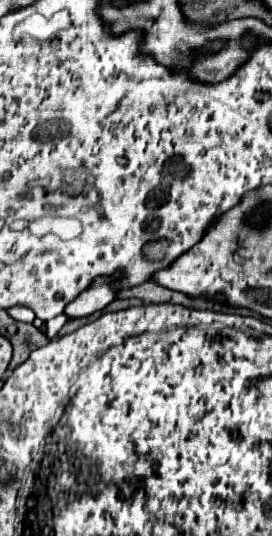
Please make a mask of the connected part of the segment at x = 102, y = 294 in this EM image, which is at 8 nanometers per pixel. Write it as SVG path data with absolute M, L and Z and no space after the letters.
M101 277L97 279L89 291L83 291L73 303L69 303L65 307L65 313L71 317L71 319L77 319L77 317L87 317L99 309L103 309L105 305L109 305L111 301L115 299L115 291L111 291L109 287L109 279L107 277Z

